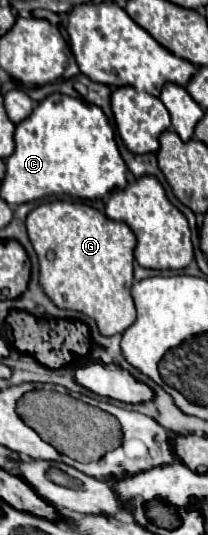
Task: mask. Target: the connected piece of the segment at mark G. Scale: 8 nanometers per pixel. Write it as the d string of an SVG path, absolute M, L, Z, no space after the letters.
M56 199L50 203L40 203L36 209L32 209L28 213L26 227L40 261L40 285L44 293L56 303L56 307L86 313L98 323L102 335L122 333L136 321L136 307L130 295L130 287L134 283L132 265L134 265L136 237L126 223L112 221L86 203Z

